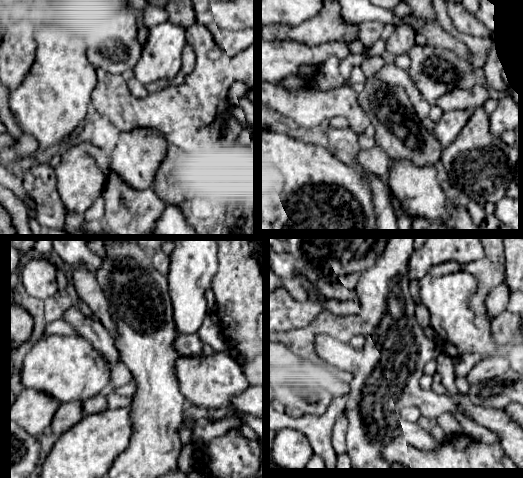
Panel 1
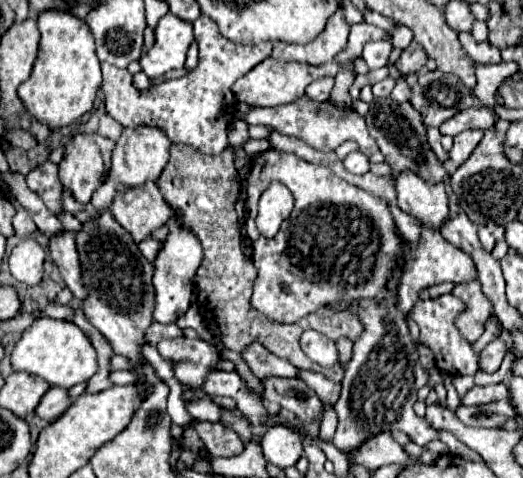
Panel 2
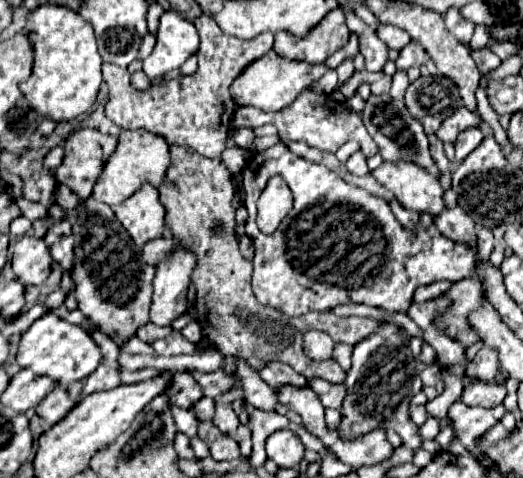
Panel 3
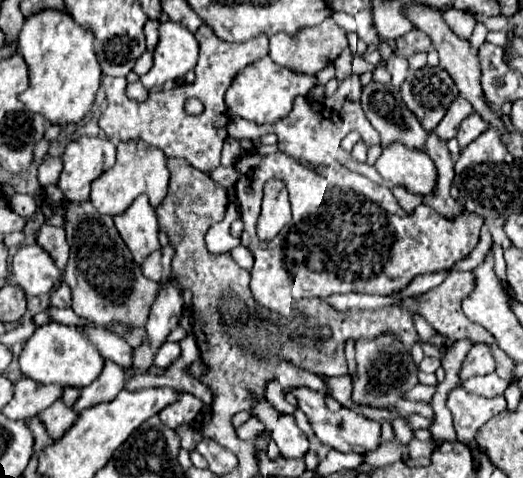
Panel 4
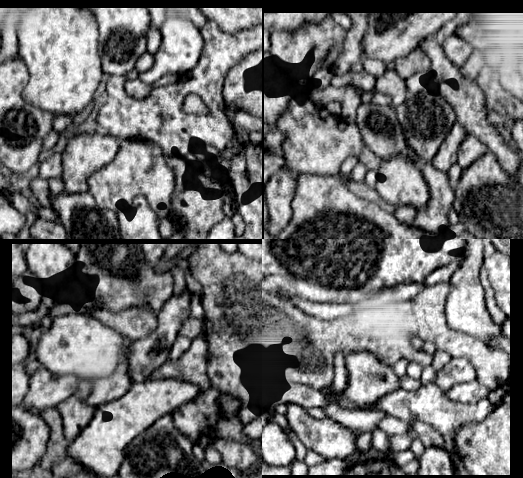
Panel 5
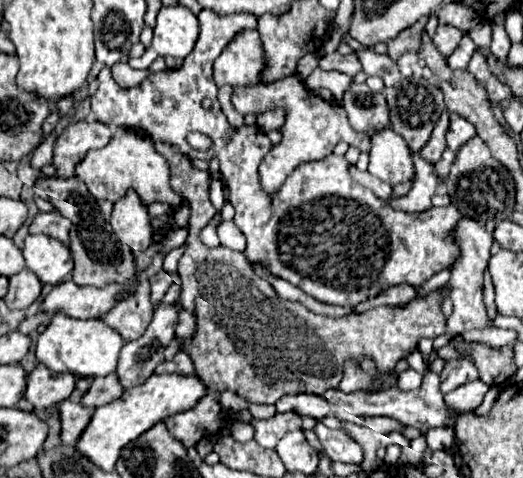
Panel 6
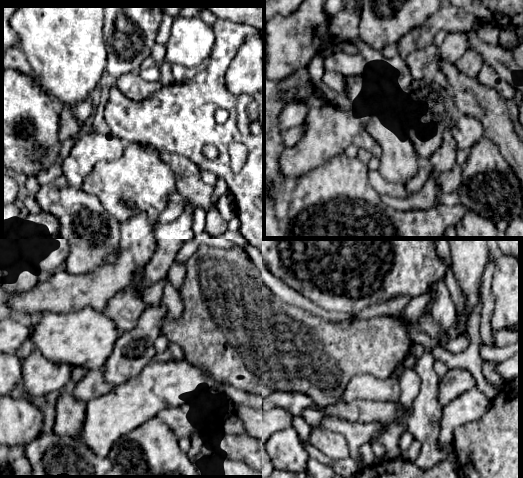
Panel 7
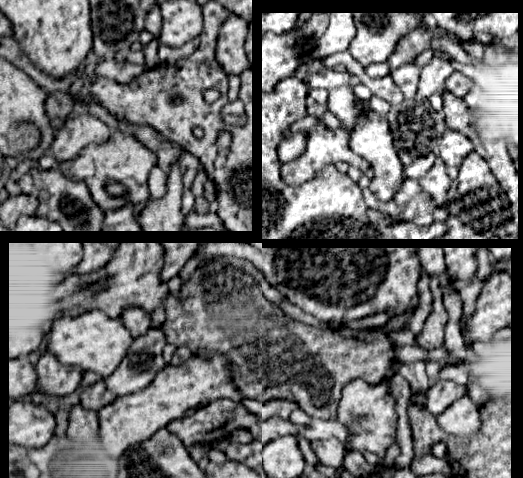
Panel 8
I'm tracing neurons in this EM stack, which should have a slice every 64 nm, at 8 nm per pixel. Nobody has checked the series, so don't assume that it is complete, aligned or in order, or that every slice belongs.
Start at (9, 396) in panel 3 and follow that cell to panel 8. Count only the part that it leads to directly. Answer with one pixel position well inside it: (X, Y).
(54, 380)

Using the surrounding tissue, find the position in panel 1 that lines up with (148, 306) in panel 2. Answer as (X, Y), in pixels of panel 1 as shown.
(163, 320)

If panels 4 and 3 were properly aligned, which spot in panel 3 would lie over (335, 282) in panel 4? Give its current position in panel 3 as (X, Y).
(333, 292)

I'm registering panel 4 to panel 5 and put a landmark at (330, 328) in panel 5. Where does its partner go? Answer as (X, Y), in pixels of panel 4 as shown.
(345, 322)

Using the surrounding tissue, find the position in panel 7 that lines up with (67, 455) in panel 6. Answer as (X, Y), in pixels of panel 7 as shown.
(60, 446)

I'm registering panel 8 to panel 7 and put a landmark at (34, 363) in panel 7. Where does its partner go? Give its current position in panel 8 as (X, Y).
(43, 370)

